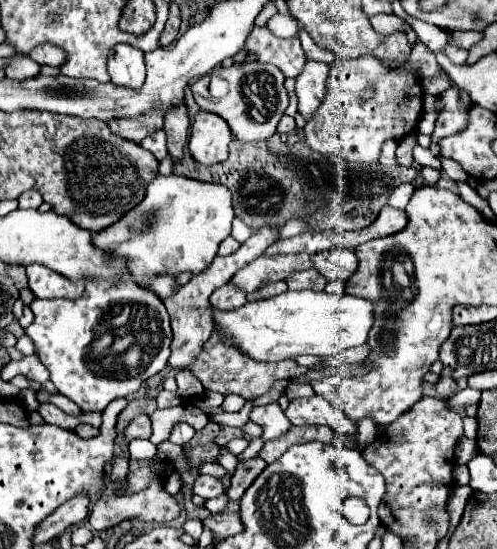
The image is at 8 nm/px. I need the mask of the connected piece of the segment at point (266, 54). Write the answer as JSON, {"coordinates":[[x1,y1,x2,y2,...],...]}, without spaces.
{"coordinates":[[256,25,250,30,250,38,242,52,256,54,256,60,274,64,284,76,292,78,296,78,306,64,306,54,298,37,278,39,267,28]]}

